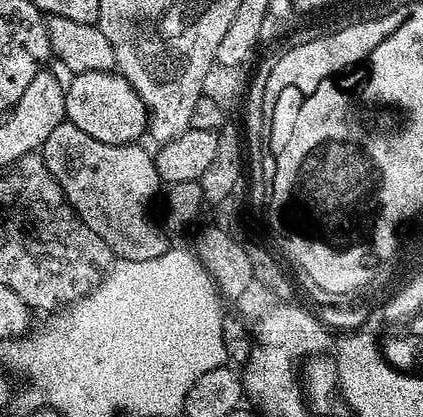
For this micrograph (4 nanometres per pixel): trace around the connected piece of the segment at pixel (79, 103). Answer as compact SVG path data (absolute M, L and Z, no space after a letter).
M116 71L79 72L65 88L65 120L79 126L83 134L91 134L99 142L131 144L146 135L149 113L139 94Z

